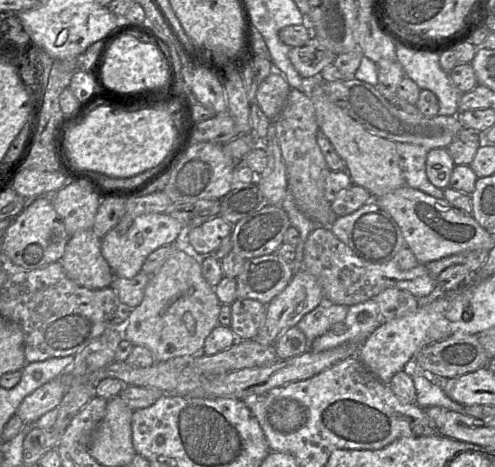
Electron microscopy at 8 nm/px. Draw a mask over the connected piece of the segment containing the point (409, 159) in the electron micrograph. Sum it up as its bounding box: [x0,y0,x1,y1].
[396,143,444,199]

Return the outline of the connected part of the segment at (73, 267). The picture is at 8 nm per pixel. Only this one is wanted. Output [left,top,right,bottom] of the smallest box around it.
[61,229,115,288]

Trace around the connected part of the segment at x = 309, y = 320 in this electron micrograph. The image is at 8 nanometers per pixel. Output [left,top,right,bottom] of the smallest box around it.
[296,300,349,349]

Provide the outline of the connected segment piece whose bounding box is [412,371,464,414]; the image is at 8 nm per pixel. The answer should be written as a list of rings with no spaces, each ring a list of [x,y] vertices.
[[[415,371],[412,378],[417,395],[416,404],[422,409],[440,406],[463,414],[464,406],[450,399],[436,379],[420,371]]]

